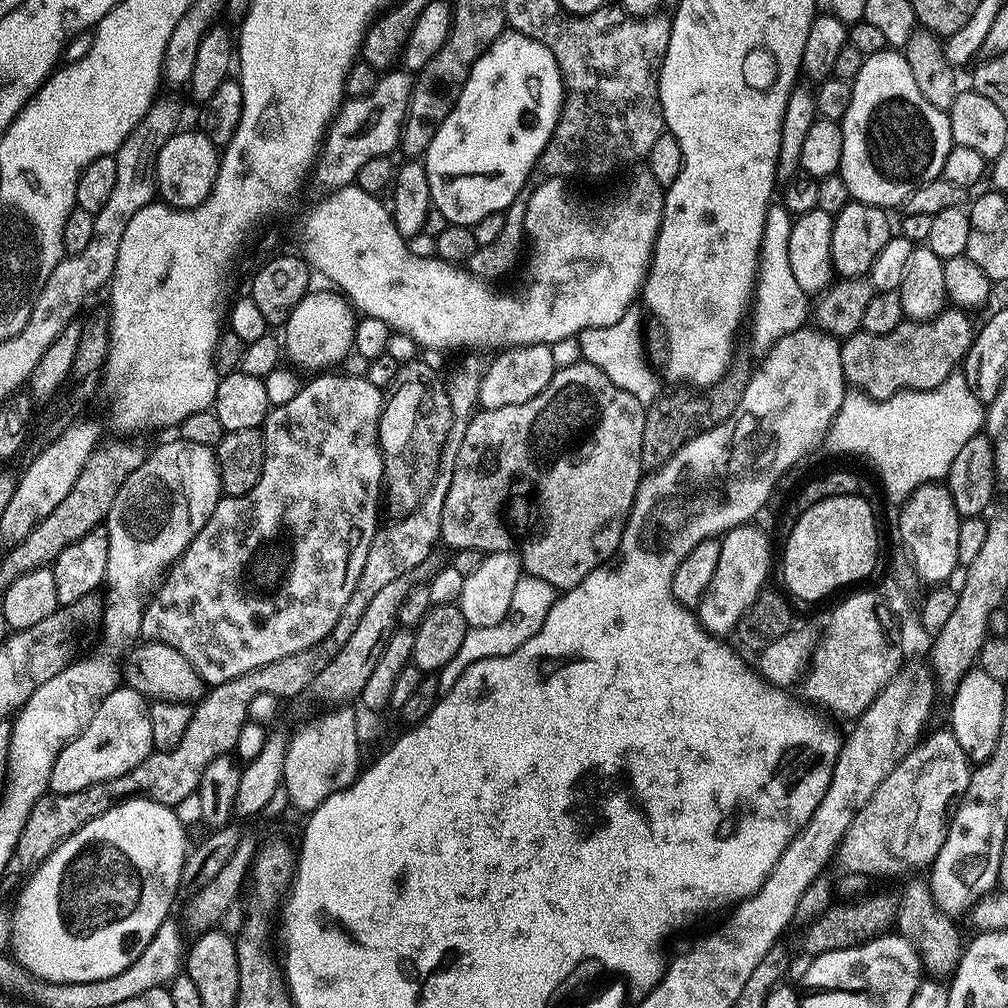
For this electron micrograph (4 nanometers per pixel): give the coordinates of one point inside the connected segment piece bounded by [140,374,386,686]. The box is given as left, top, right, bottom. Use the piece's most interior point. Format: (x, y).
(268, 576)

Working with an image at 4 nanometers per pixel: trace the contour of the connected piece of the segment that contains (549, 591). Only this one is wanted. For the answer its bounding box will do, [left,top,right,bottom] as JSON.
[438,575,558,690]

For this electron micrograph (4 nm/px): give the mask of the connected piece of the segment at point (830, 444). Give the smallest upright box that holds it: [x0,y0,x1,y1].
[824,372,985,506]

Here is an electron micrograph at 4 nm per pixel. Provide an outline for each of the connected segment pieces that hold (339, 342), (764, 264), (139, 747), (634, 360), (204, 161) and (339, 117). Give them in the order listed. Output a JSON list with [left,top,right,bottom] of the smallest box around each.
[[282,291,358,370],[752,202,810,355],[49,686,154,794],[578,306,661,402],[156,130,221,208],[318,70,413,186]]

